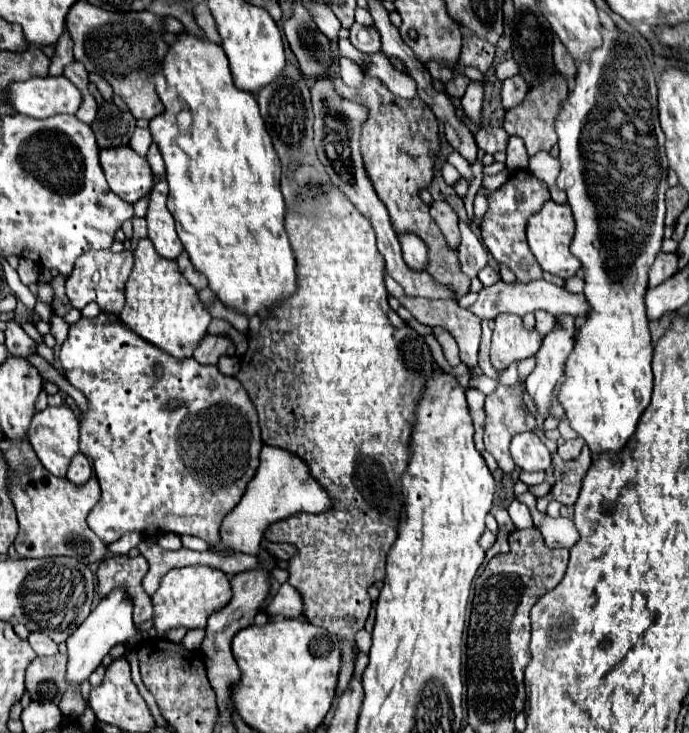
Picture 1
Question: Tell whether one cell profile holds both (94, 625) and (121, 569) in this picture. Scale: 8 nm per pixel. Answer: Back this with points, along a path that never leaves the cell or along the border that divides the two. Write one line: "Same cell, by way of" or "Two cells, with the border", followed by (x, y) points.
Two cells, with the border (101, 600), (108, 598), (111, 592), (121, 588), (128, 596), (128, 599), (132, 600), (133, 620), (136, 624)

